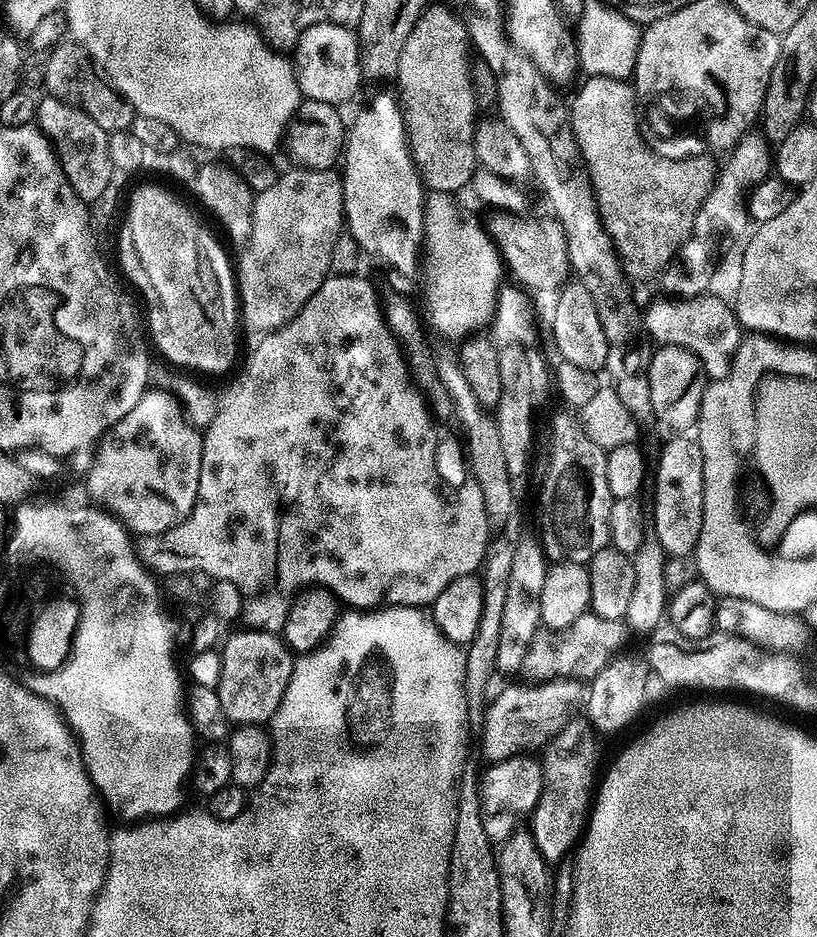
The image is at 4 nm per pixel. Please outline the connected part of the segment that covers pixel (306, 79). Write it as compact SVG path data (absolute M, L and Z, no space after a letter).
M327 22L312 24L296 37L290 54L292 74L303 99L340 106L343 100L351 98L360 70L359 47L353 29Z

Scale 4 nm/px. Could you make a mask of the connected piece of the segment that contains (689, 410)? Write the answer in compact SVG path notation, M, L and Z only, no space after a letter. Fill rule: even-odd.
M666 344L657 347L652 354L648 377L653 417L657 421L661 420L666 427L673 428L671 431L676 434L684 434L695 429L700 419L700 403L706 383L700 359L682 346Z

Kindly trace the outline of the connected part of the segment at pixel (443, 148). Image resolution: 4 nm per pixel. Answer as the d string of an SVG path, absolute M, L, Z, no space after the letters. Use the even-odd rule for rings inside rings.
M433 3L431 6L425 8L421 16L417 16L415 22L412 24L410 34L406 38L406 42L400 51L400 57L394 69L394 77L396 76L396 84L400 87L398 91L398 103L400 105L400 113L404 116L404 134L408 139L408 152L412 156L412 162L416 167L416 173L420 175L420 182L425 189L432 194L456 194L459 188L467 189L471 182L472 171L477 167L476 155L474 154L474 146L472 145L472 130L474 127L473 110L477 109L476 94L472 90L472 78L470 75L470 65L468 66L468 52L470 56L470 45L468 43L468 32L464 28L459 16L452 11L451 8L445 6L443 3Z

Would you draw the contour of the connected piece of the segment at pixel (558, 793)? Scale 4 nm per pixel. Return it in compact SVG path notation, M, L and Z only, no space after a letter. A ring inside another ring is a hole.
M572 718L542 749L544 785L536 807L530 813L530 831L545 861L560 860L568 851L569 855L581 839L594 799L594 781L598 776L596 739L597 733L589 720Z

